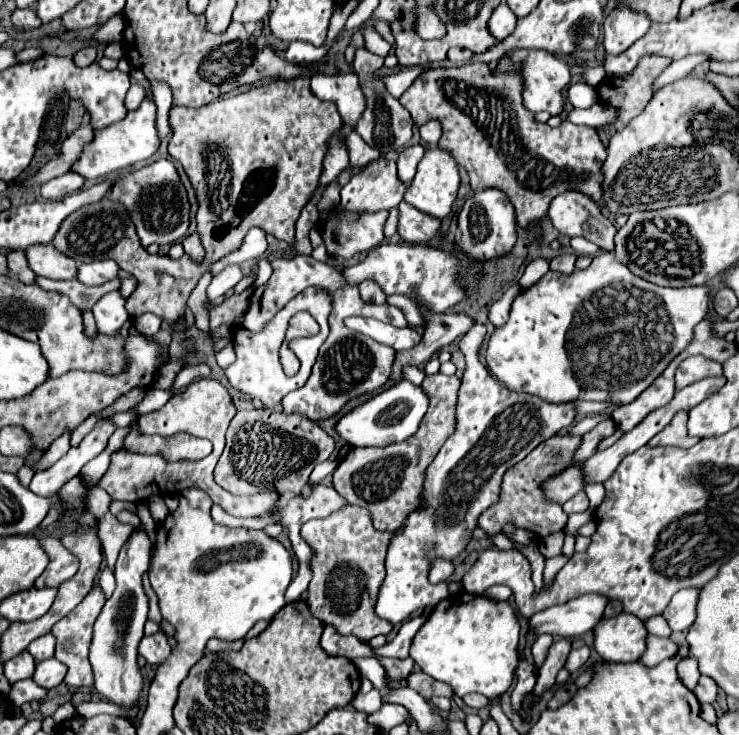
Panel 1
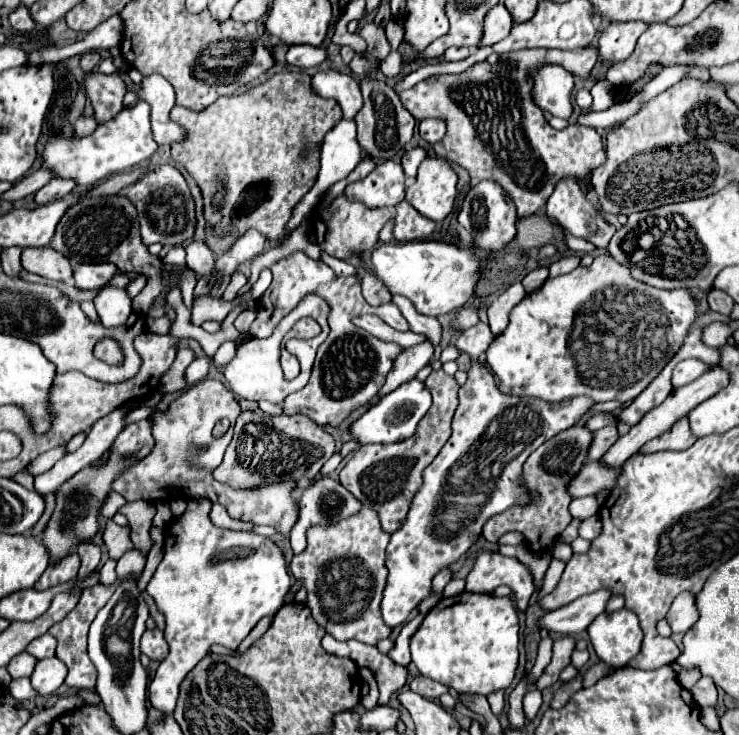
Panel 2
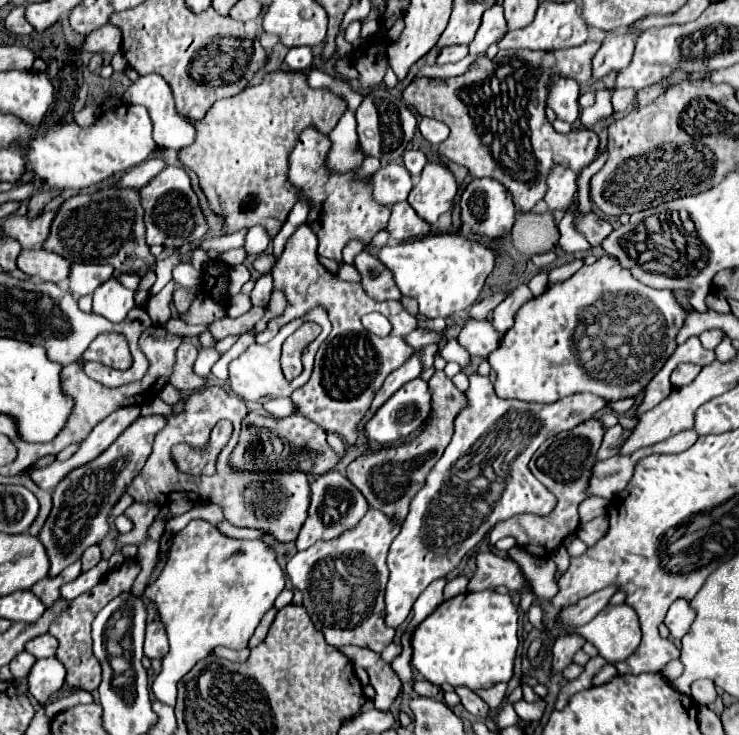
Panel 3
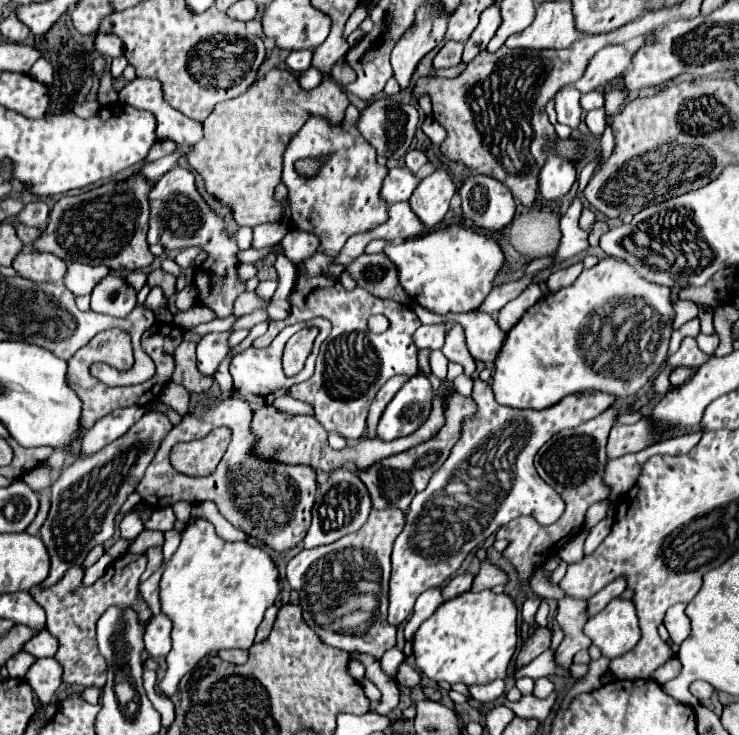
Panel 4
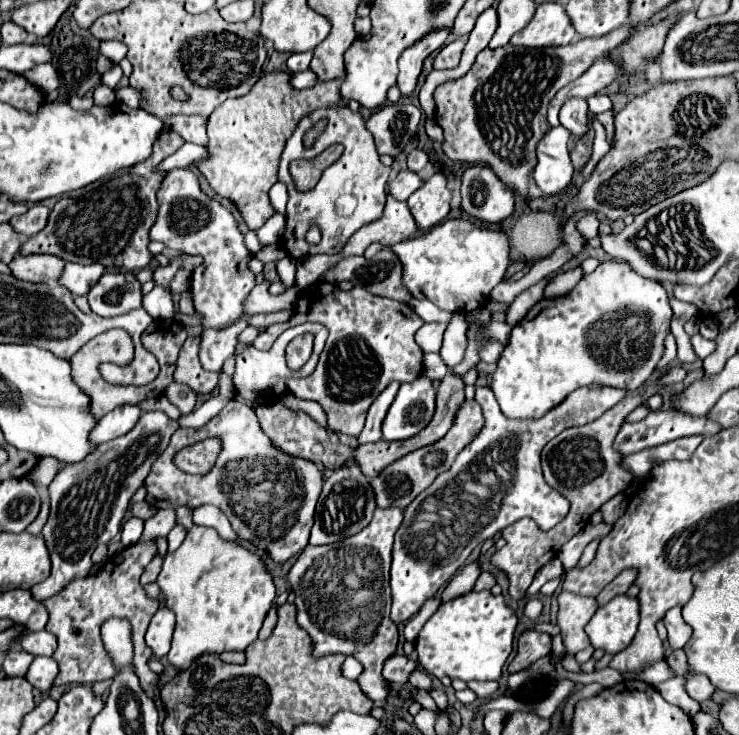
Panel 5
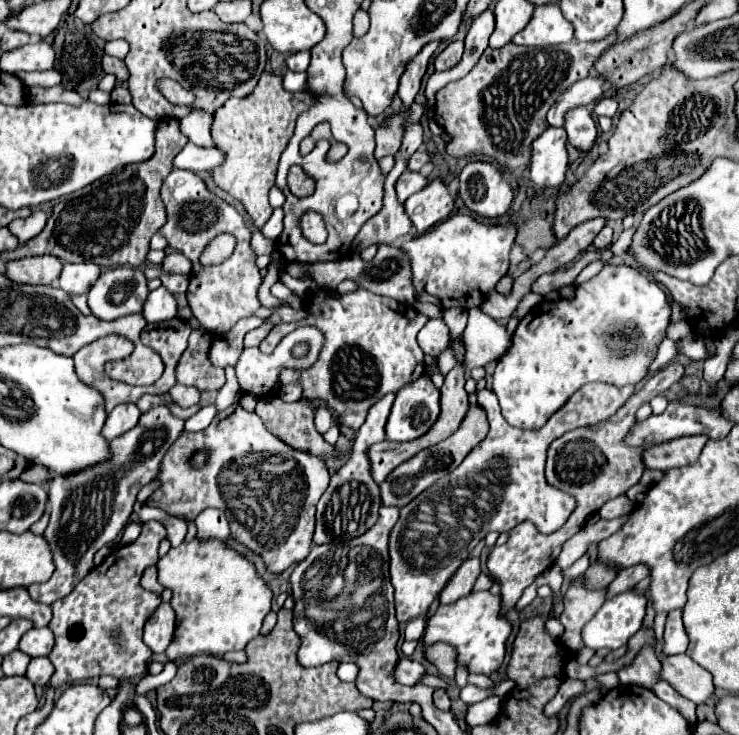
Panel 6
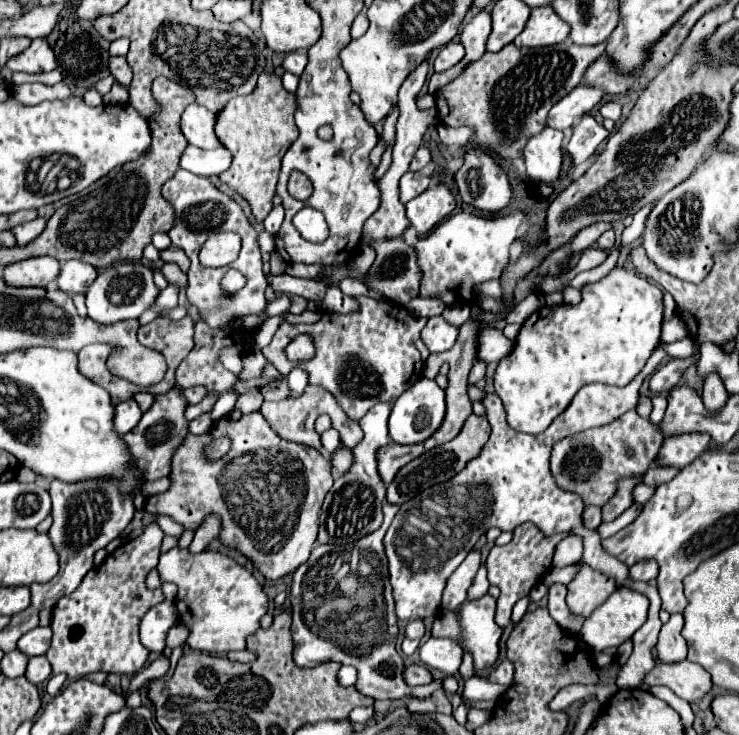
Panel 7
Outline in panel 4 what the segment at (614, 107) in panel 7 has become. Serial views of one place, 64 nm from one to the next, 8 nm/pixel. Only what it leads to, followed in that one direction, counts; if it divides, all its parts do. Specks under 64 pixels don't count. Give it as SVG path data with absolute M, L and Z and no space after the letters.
M594 90L594 92L584 94L580 102L582 102L582 108L584 108L584 110L594 110L594 108L602 108L606 100L604 100L604 94L602 94L602 92Z

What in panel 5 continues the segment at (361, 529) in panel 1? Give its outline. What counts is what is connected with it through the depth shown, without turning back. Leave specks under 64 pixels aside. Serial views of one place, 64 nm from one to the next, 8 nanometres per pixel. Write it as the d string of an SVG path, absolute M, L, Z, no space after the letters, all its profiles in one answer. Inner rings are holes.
M376 508L372 522L362 532L332 546L308 546L288 572L288 582L296 594L296 622L312 640L312 656L354 656L364 666L358 676L360 690L374 702L388 698L388 680L382 676L382 666L398 644L398 628L390 620L390 552L400 524L400 508ZM350 582L362 584L352 588Z

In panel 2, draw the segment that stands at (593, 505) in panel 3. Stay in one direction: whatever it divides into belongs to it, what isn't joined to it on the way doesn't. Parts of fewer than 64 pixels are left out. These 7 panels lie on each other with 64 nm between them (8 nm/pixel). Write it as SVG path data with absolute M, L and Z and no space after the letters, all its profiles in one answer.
M578 498L570 504L570 512L578 520L586 520L590 516L596 516L600 510L600 502L596 498Z

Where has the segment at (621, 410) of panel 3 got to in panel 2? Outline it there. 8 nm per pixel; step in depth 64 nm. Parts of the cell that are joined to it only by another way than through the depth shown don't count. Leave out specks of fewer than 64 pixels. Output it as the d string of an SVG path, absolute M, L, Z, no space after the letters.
M607 401L607 402L599 402L595 403L594 406L591 408L591 410L597 411L597 412L609 412L614 415L617 415L620 410L622 409L623 405L616 401Z

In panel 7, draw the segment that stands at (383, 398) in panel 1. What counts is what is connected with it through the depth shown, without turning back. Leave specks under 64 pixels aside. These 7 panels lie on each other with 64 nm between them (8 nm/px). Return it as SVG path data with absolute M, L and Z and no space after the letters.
M420 378L408 392L404 392L404 396L400 396L392 408L390 414L390 438L396 444L418 444L428 440L428 436L432 436L442 420L444 420L444 412L446 412L446 400L444 400L444 388L440 388L434 380L428 378Z

